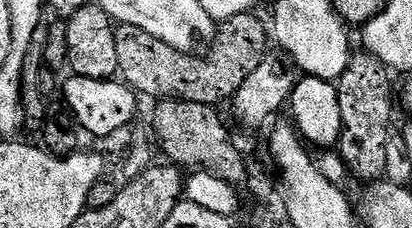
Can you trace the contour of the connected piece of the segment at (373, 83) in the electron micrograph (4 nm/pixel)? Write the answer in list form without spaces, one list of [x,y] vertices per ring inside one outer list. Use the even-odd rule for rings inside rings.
[[[359,51],[352,56],[351,61],[340,75],[337,88],[341,103],[341,135],[337,146],[337,154],[346,165],[346,172],[355,176],[362,183],[374,183],[385,174],[385,147],[393,136],[391,129],[391,85],[387,82],[388,70],[372,53]]]

